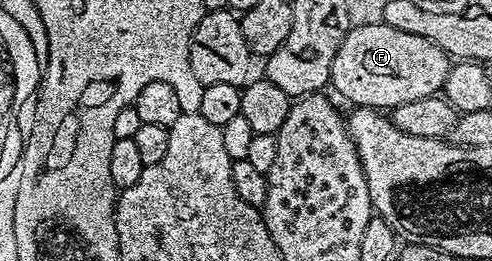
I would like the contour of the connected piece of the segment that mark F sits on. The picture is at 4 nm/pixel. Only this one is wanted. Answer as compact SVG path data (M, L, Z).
M376 20L366 23L365 26L353 25L346 40L342 40L342 48L338 48L334 56L330 86L346 101L352 102L353 107L370 106L373 110L388 112L398 104L410 104L410 100L439 95L444 89L449 65L450 55L438 44L410 32L398 32L398 28L390 28L382 20Z

